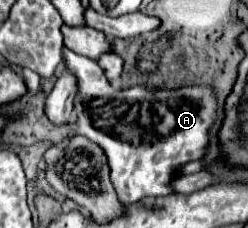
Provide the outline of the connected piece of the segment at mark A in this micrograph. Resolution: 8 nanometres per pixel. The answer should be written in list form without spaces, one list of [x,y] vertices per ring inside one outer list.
[[[64,49],[66,69],[78,79],[78,95],[74,99],[74,109],[78,113],[78,131],[86,135],[90,141],[98,143],[108,157],[110,173],[114,189],[124,205],[132,205],[142,197],[162,197],[174,193],[172,181],[180,175],[180,169],[196,159],[202,159],[210,145],[210,129],[218,119],[218,99],[214,97],[214,87],[210,85],[186,85],[182,89],[146,89],[146,87],[130,87],[130,89],[114,89],[102,67],[94,59],[86,59],[82,55]]]

